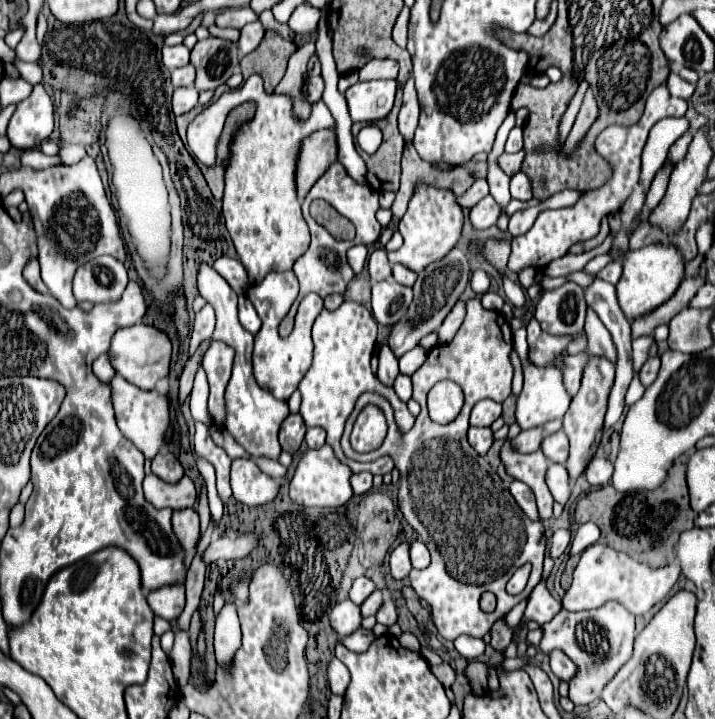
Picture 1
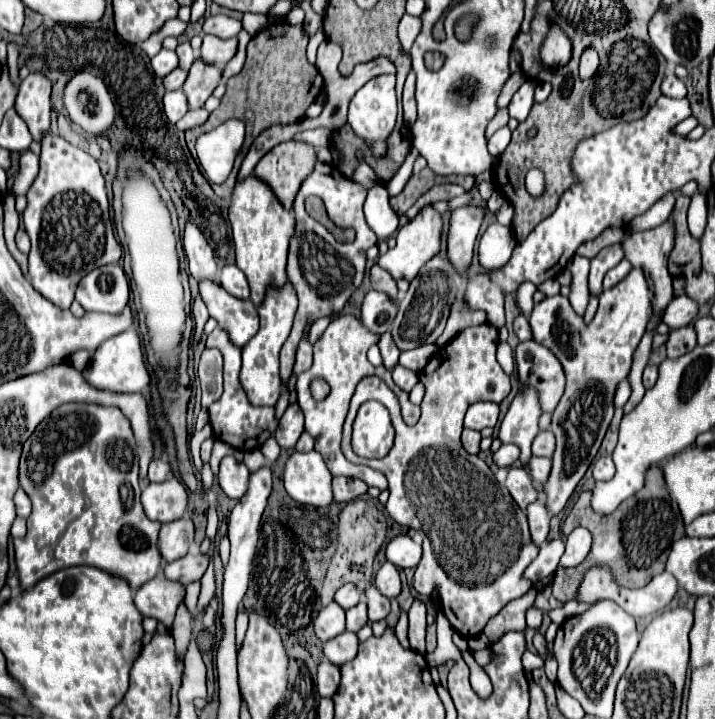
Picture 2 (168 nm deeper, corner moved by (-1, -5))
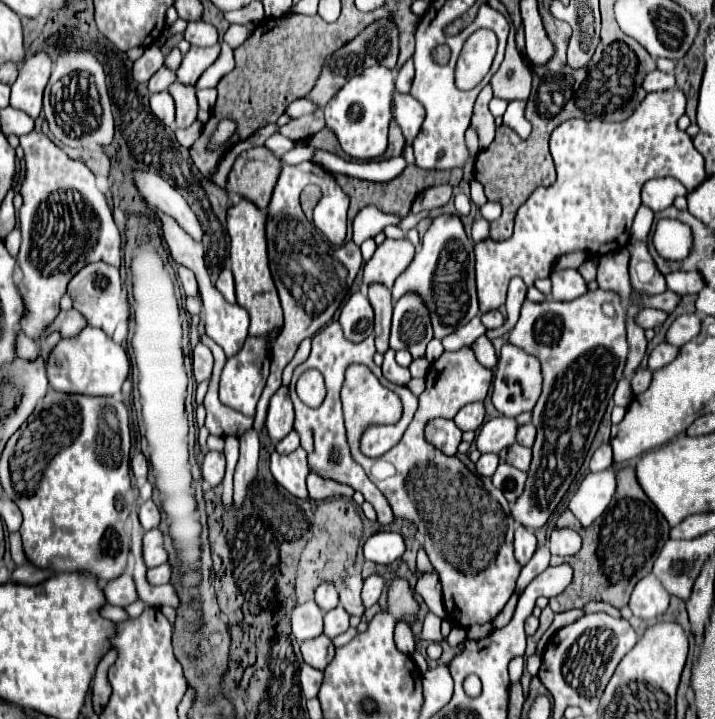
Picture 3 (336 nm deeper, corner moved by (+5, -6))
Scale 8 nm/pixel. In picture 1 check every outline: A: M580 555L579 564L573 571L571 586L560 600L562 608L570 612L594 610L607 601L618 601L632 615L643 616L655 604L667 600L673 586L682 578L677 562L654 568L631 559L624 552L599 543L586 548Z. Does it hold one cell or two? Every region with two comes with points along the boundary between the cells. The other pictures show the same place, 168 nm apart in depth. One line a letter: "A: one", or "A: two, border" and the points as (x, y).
A: one

